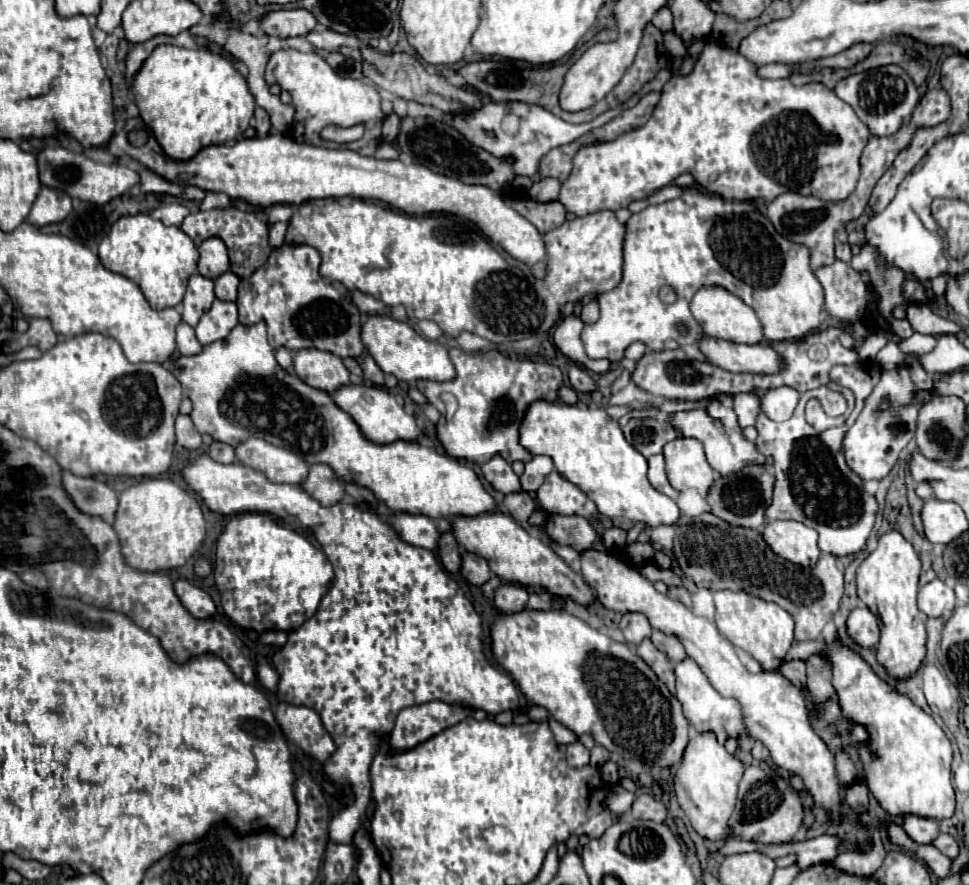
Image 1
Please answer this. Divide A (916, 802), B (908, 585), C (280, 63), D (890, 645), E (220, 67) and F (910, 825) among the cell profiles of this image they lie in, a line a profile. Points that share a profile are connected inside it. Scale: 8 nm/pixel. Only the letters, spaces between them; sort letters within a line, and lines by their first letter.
A
B D
C
E
F

